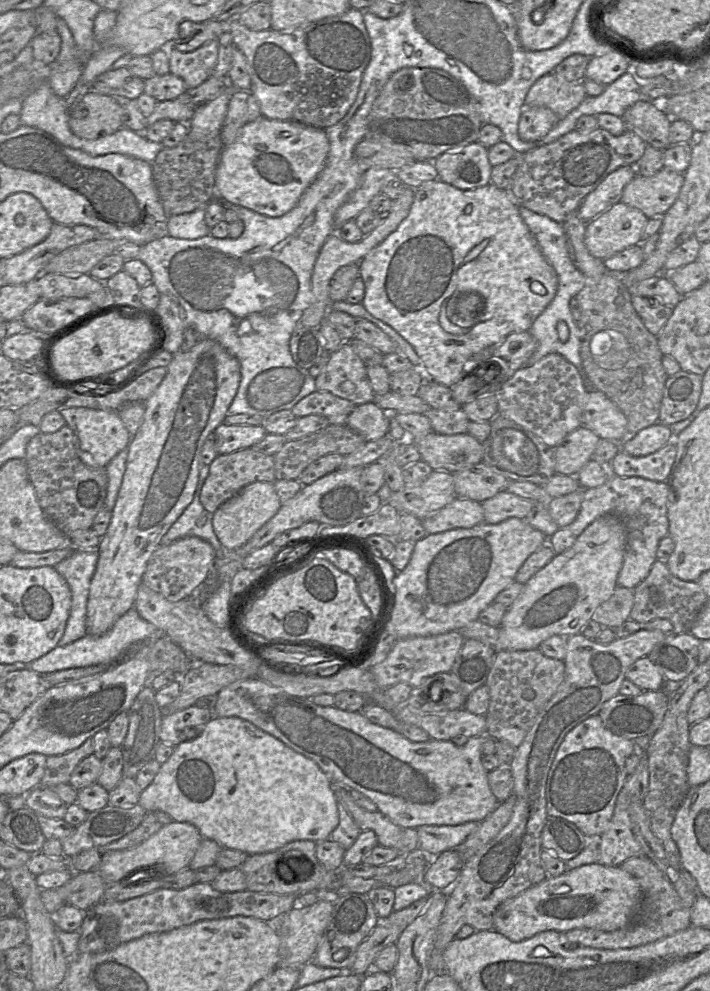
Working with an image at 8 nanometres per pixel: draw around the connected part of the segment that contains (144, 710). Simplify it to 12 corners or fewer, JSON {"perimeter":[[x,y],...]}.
{"perimeter":[[144,686],[128,710],[123,777],[155,758],[164,709]]}

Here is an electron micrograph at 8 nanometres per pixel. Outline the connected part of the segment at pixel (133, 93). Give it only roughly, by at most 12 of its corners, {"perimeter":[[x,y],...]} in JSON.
{"perimeter":[[122,67],[97,76],[90,91],[137,99],[143,79]]}

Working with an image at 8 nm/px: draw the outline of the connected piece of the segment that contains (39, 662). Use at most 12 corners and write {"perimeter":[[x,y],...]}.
{"perimeter":[[132,607],[103,635],[84,637],[29,663],[46,674],[115,664],[159,633]]}

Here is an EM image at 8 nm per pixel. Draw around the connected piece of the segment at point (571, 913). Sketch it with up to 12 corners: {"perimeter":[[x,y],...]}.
{"perimeter":[[620,866],[566,870],[504,901],[513,942],[553,930],[615,931],[643,899]]}

